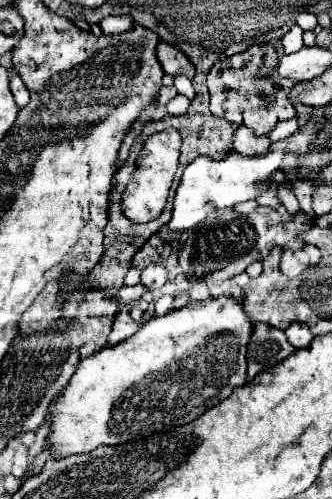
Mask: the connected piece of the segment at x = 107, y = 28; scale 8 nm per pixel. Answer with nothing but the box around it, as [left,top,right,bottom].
[100,16,134,34]

